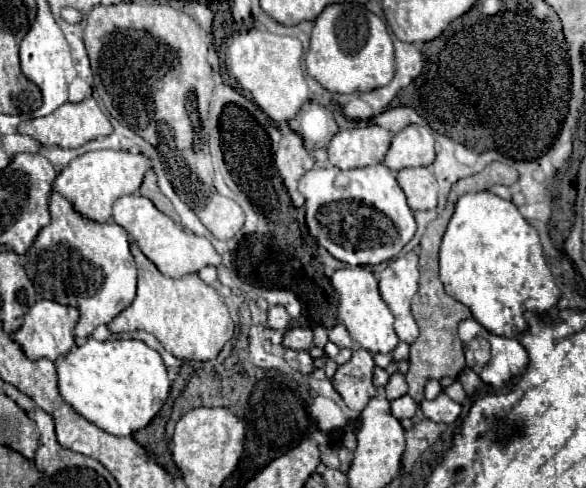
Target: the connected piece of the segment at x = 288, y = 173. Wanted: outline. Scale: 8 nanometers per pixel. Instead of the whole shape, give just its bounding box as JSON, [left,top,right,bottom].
[275,130,315,206]

